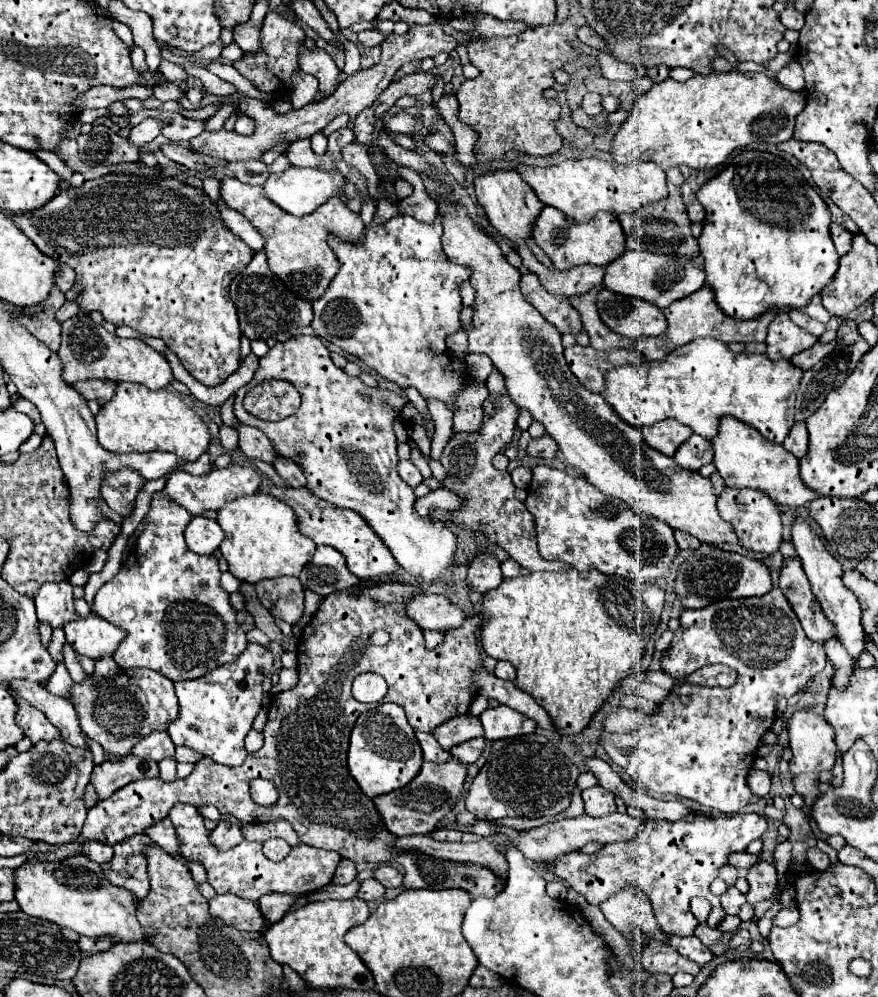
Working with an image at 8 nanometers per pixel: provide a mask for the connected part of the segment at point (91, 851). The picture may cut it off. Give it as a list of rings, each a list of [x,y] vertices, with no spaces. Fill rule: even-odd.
[[[88,841],[80,846],[80,853],[96,863],[108,863],[114,855],[113,847],[99,841]]]

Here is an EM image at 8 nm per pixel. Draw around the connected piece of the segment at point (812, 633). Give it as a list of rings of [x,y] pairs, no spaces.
[[[786,559],[784,563],[786,565],[780,571],[780,589],[788,595],[788,601],[796,611],[808,639],[820,645],[828,639],[836,639],[836,629],[828,623],[828,619],[824,619],[824,611],[820,611],[820,603],[816,603],[812,595],[800,559]]]

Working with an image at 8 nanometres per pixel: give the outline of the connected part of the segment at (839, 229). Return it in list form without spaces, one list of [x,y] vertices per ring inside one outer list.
[[[838,223],[830,225],[830,233],[832,233],[832,241],[836,245],[838,255],[848,253],[850,247],[852,247],[852,233],[848,229],[844,229],[842,225],[838,225]]]

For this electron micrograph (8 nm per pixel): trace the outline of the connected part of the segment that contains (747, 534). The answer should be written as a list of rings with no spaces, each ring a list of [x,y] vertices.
[[[726,487],[718,495],[718,513],[724,521],[728,521],[734,527],[734,533],[738,535],[742,547],[752,551],[762,551],[768,555],[778,551],[782,543],[780,513],[778,507],[772,503],[772,499],[768,499],[768,495],[764,495],[762,491],[748,491],[748,489],[736,491],[736,487]]]

